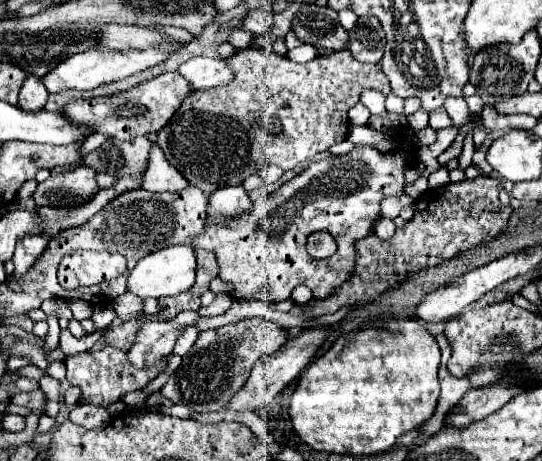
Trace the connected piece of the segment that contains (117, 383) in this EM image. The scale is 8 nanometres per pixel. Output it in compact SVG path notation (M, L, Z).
M105 346L101 352L83 352L83 354L75 354L71 356L67 362L67 380L73 386L79 386L83 390L83 398L87 398L91 404L95 406L109 406L113 402L117 402L123 394L133 392L133 390L141 390L147 382L151 382L157 374L161 374L167 368L167 360L159 362L155 368L135 368L129 364L127 354L123 350L117 350L113 346Z

